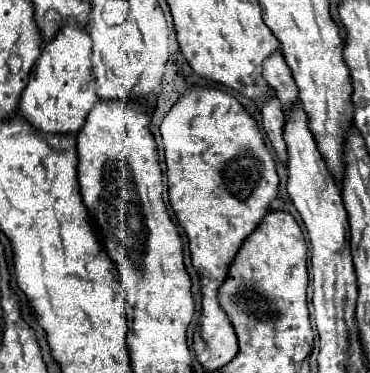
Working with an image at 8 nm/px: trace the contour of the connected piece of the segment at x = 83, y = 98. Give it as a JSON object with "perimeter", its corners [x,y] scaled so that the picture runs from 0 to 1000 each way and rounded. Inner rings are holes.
{"perimeter":[[[197,56],[176,67],[149,94],[149,105],[127,115],[127,126],[116,126],[57,255],[51,308],[116,357],[186,362],[224,340],[235,303],[262,271],[268,260],[257,249],[257,206],[246,190],[246,105],[241,88]]]}

